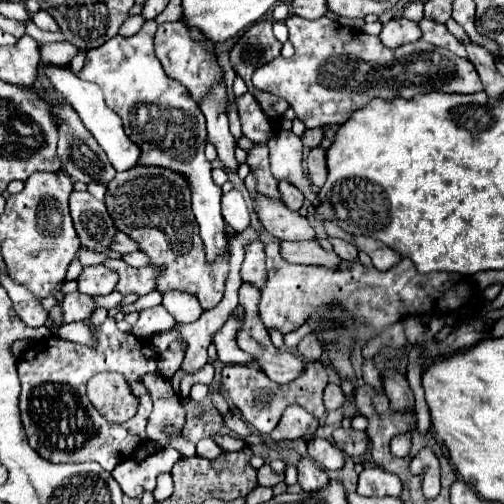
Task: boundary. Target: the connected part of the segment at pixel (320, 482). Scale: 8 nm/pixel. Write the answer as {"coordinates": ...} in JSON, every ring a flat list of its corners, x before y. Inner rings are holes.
{"coordinates":[[301,458,297,464,297,470,299,470,299,486,305,492,317,492,329,486,329,476,313,460]]}

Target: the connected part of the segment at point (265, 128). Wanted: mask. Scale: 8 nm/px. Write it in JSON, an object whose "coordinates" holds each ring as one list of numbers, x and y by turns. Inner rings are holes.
{"coordinates":[[247,92,237,98,237,106,239,106,243,134,253,142,265,142,269,134,273,134,273,128,263,108,257,104,257,100]]}

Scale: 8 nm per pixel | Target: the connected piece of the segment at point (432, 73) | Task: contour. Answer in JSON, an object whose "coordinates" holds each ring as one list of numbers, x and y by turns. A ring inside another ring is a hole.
{"coordinates":[[289,16,285,20,289,40,295,46,293,58,275,58,259,66,253,74,253,84,259,90,273,92,289,102,295,116,307,130,329,124,341,124,357,106,365,106,369,98,413,98,417,94,441,90,475,94,483,90,483,82,469,60,417,40,399,48,387,48,377,36,367,36,361,30,335,24,329,18,305,20]]}

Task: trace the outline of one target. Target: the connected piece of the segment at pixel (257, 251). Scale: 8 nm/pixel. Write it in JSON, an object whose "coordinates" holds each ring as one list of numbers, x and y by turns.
{"coordinates":[[253,242,245,254,245,262,241,266,241,278,245,284,251,284,255,288,263,288,267,280,267,268,265,268,265,250,261,242]]}

